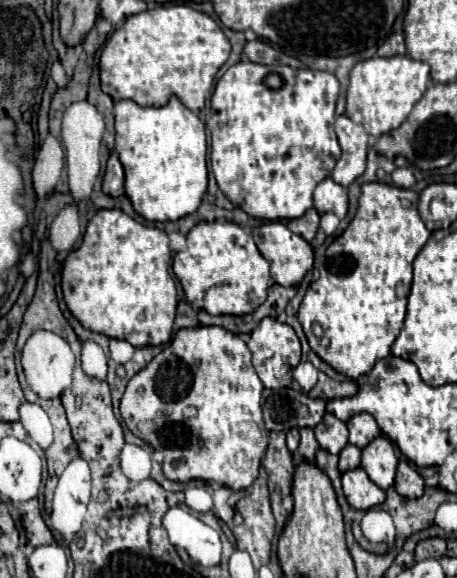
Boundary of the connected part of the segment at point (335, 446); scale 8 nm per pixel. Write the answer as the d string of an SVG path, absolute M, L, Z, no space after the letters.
M326 414L320 426L314 428L314 434L320 448L330 454L340 454L340 450L348 444L348 428L334 414Z

